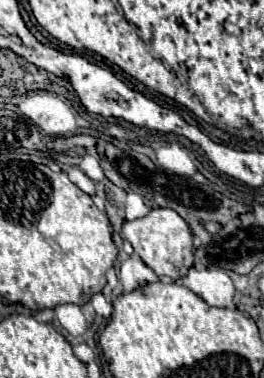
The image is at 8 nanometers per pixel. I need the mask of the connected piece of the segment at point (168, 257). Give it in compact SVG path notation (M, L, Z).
M153 208L145 218L123 222L121 236L131 242L133 250L157 276L179 280L193 266L193 234L187 222L175 210Z

